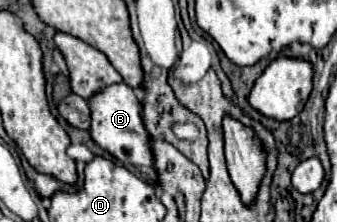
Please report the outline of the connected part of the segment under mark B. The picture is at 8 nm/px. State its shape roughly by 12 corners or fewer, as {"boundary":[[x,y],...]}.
{"boundary":[[125,83],[87,99],[91,139],[125,165],[153,165],[141,103]]}

